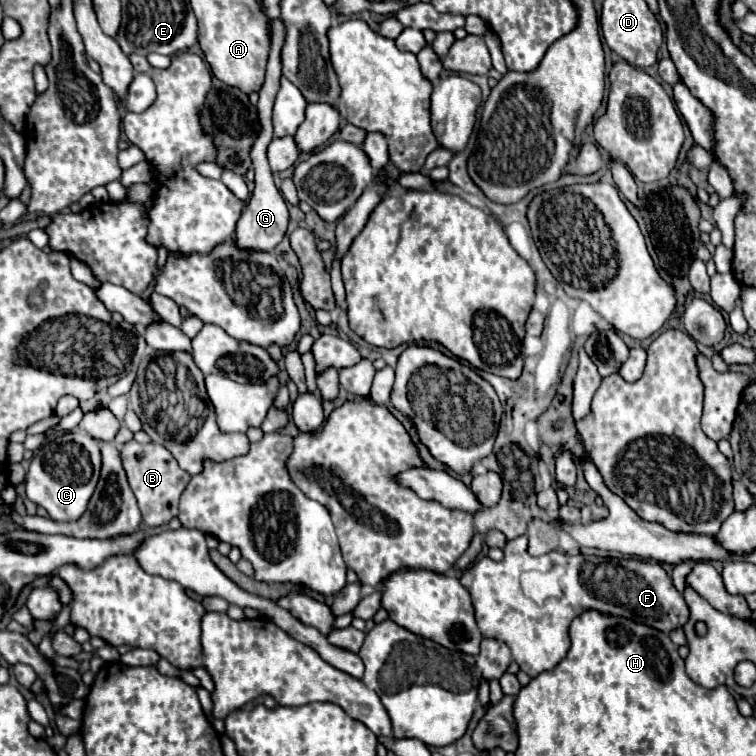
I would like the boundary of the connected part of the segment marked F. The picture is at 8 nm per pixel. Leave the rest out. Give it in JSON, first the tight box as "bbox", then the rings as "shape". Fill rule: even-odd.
{"bbox":[460,534,690,678],"shape":[[[526,534],[510,540],[506,544],[504,560],[494,562],[490,558],[482,558],[474,562],[468,570],[464,570],[460,584],[470,592],[482,636],[504,642],[512,650],[512,658],[518,662],[520,670],[530,678],[536,678],[538,674],[560,664],[570,650],[570,622],[586,610],[636,620],[666,634],[682,628],[690,618],[684,596],[674,588],[670,574],[666,574],[658,562],[644,562],[636,558],[600,558],[586,554],[568,556],[558,552],[532,558],[526,548]],[[554,566],[566,568],[562,578],[564,594],[562,598],[548,598],[542,606],[538,606],[534,600],[524,596],[520,574],[526,570],[546,572]],[[588,586],[592,586],[592,590]]]}

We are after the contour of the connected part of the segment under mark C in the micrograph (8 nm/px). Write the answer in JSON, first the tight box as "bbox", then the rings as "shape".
{"bbox":[26,430,100,520],"shape":[[[72,430],[52,440],[46,440],[30,462],[26,474],[26,496],[34,504],[46,508],[52,520],[76,520],[84,514],[88,500],[94,492],[100,474],[100,448],[98,442],[80,432]]]}

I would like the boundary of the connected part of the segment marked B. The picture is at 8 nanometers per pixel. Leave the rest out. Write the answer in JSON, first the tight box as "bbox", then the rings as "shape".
{"bbox":[120,440,190,526],"shape":[[[136,440],[124,444],[120,448],[124,470],[128,474],[128,482],[132,492],[136,494],[142,520],[148,526],[162,526],[168,524],[174,516],[178,516],[178,500],[184,492],[184,486],[190,482],[190,474],[186,470],[180,470],[176,458],[164,446],[150,442],[150,444],[138,444]]]}

